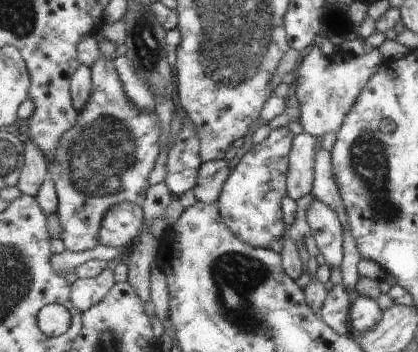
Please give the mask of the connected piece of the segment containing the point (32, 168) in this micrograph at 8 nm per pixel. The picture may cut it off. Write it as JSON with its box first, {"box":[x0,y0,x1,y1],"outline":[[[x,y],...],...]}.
{"box":[18,138,51,198],"outline":[[[34,138],[26,143],[22,165],[23,174],[18,188],[23,195],[37,198],[51,176],[50,161]]]}

